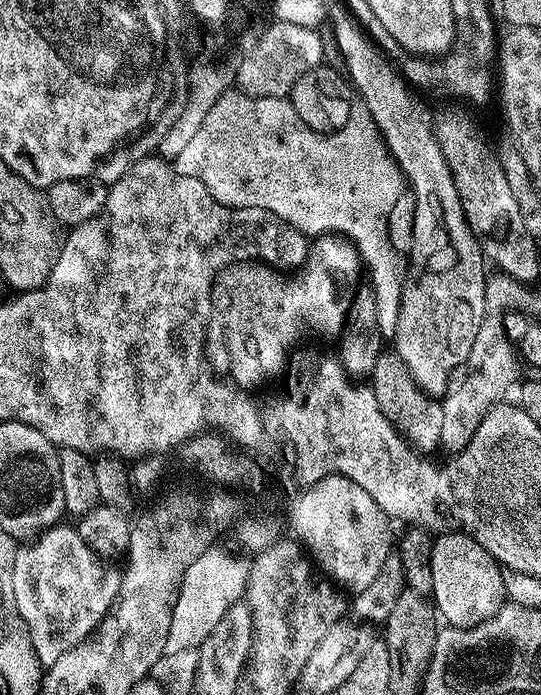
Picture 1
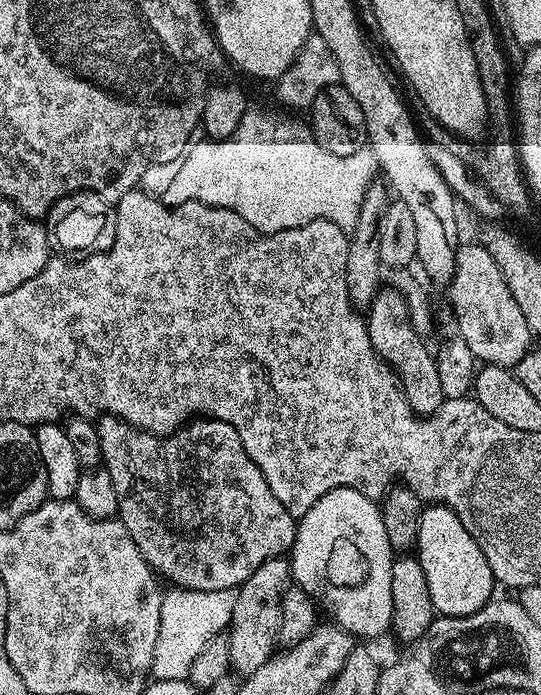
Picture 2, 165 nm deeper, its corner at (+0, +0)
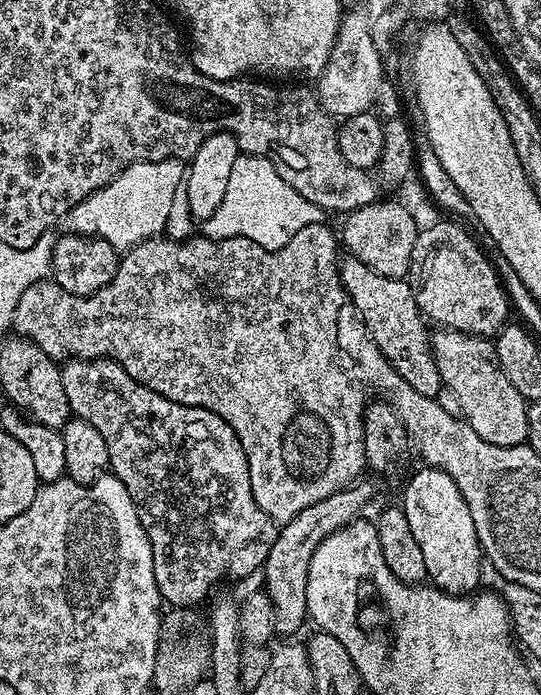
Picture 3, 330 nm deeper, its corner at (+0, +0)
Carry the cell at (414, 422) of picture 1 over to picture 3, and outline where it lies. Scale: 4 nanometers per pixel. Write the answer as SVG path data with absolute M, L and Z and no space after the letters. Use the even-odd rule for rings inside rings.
M345 255L339 261L339 266L342 286L378 350L382 350L394 370L402 374L402 378L406 378L406 382L410 382L410 386L414 386L418 394L439 397L442 385L432 354L430 328L416 305L412 285L407 279L386 278L386 274L370 270L366 262L358 262L358 258L353 256Z

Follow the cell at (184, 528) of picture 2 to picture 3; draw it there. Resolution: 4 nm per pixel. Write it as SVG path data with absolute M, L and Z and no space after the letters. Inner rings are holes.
M68 358L60 364L60 373L62 374L62 386L66 389L66 402L72 408L72 416L75 419L90 422L90 426L94 426L94 430L98 430L98 434L102 434L102 438L106 441L111 475L117 476L122 482L122 486L126 486L126 490L138 510L140 524L146 530L146 538L150 538L150 550L154 554L154 582L158 582L160 599L165 605L172 608L196 608L204 599L207 601L213 595L211 592L215 584L220 584L223 580L235 582L241 580L246 574L254 574L254 570L263 568L266 558L270 554L270 546L274 546L278 526L269 518L266 510L262 510L258 506L258 502L254 502L254 490L250 490L250 466L246 462L242 442L225 420L218 418L218 414L214 414L208 408L195 408L162 398L154 390L150 390L139 384L134 378L130 378L130 374L126 374L126 370L117 360Z

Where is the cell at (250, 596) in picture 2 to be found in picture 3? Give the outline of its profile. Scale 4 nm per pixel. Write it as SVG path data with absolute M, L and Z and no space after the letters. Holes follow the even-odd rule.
M365 478L357 479L347 488L330 494L330 498L322 498L322 502L314 502L314 506L306 506L290 522L286 522L277 531L274 546L270 546L270 554L264 563L264 587L270 602L274 606L274 622L277 633L288 638L309 619L306 606L306 578L310 574L310 558L314 558L314 550L331 532L352 523L361 515L360 512L372 500L376 488Z

